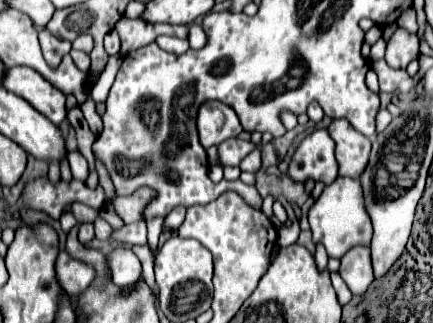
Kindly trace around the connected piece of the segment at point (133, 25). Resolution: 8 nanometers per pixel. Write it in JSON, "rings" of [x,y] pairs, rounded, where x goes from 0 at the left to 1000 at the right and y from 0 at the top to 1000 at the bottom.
{"rings":[[[277,56],[277,68],[268,74],[268,99],[277,105],[286,167],[296,167],[305,155],[319,155],[319,149],[328,149],[337,136],[351,136],[370,105],[434,118],[434,87],[430,80],[351,74],[351,68],[333,68],[328,56],[314,56],[314,62]]]}

